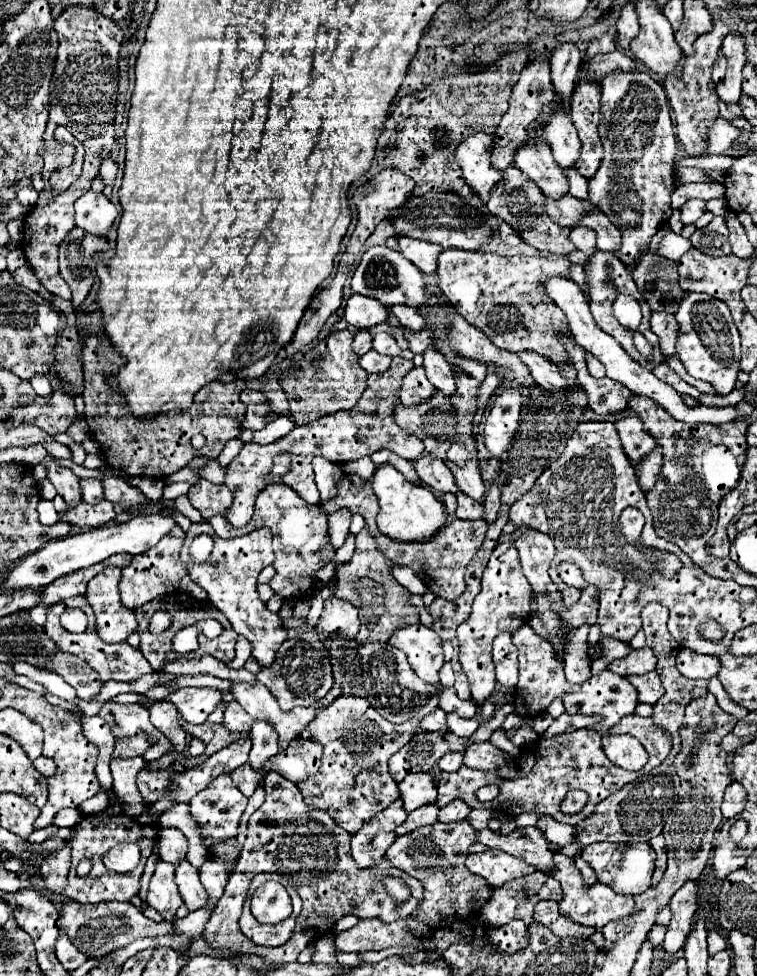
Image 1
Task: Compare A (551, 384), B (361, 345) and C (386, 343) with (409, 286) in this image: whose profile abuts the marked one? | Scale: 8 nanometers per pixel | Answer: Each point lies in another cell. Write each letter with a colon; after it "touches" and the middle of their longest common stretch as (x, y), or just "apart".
A: apart
B: apart
C: apart

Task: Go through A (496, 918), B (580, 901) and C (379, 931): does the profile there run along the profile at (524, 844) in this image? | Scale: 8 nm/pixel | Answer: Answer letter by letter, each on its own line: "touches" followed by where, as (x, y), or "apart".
A: touches (543, 872)
B: touches (554, 864)
C: touches (473, 828)

